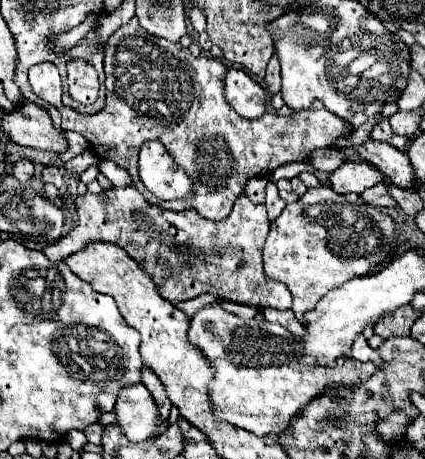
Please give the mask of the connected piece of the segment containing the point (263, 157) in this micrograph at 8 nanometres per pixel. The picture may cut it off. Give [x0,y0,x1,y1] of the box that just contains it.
[62,17,354,219]

